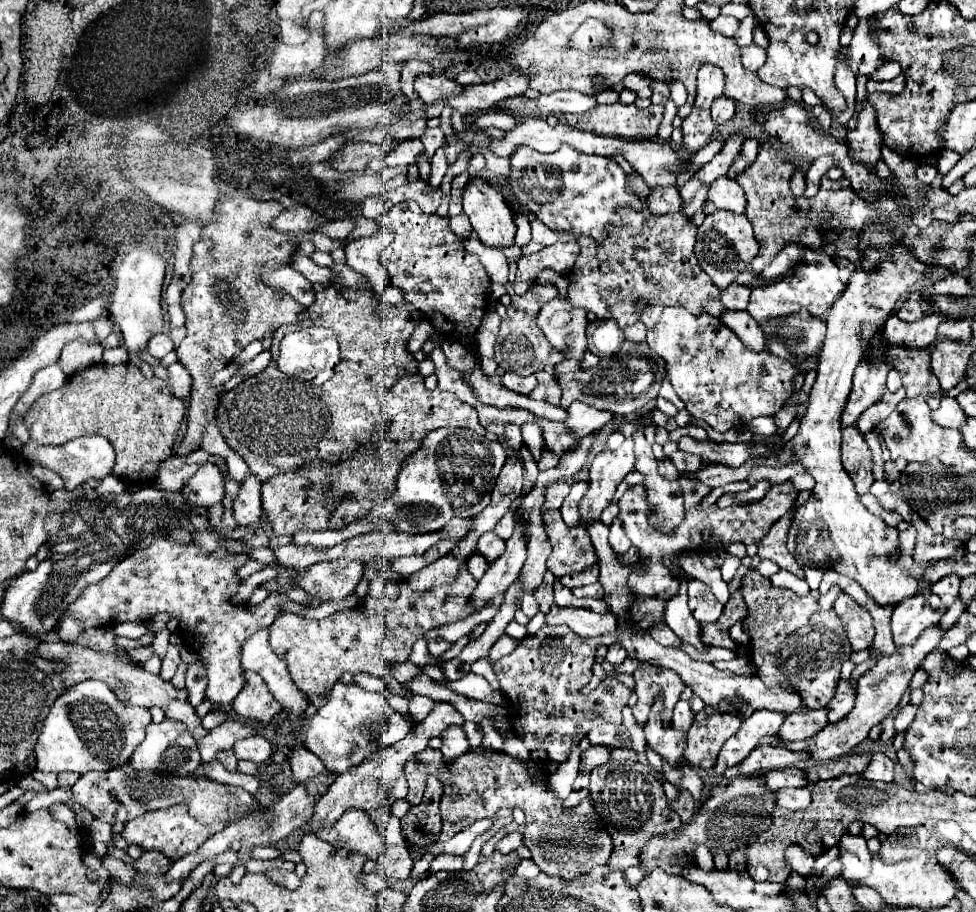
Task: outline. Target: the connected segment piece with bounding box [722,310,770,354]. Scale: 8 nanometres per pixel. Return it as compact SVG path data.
M726 310L722 314L722 324L732 328L732 332L738 334L738 338L744 342L744 346L748 346L748 350L752 350L756 354L760 350L770 350L768 344L766 344L764 330L756 324L756 320L748 312Z

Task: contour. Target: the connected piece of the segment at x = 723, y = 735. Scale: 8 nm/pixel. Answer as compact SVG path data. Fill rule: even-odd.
M723 700L718 708L704 708L702 712L698 712L694 716L692 728L688 730L688 746L684 752L684 758L698 770L710 770L716 762L716 756L720 752L720 748L724 746L724 742L736 734L736 730L740 728L740 720L734 714L734 706L728 706L728 702Z

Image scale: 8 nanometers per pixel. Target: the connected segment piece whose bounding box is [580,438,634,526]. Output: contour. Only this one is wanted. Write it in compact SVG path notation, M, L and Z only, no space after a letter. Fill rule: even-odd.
M626 438L624 444L618 450L602 452L594 458L590 480L588 480L588 492L580 502L580 514L582 514L582 526L590 518L600 518L602 510L610 504L616 486L622 482L622 478L634 470L634 442L632 438Z

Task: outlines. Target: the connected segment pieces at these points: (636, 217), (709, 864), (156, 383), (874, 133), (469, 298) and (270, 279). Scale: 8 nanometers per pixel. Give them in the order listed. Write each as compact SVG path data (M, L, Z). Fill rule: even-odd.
M620 208L620 218L620 226L616 226L616 230L608 230L608 238L600 246L596 246L596 242L592 242L592 238L588 236L580 238L580 258L570 272L570 300L576 308L594 312L598 320L612 318L620 324L620 328L626 328L640 322L646 306L680 304L688 306L688 310L704 310L706 302L720 298L718 286L708 278L694 254L698 226L692 222L692 218L682 212L652 216L648 214L648 210L628 208Z
M696 846L696 848L694 848L694 860L696 860L696 864L698 864L702 870L712 870L712 868L714 868L714 858L712 858L712 854L708 852L706 846Z
M126 362L118 366L96 364L68 378L64 388L38 398L24 418L36 444L60 446L80 436L104 436L116 450L114 474L126 484L150 484L160 462L170 458L186 404L172 395L165 380L151 379Z
M862 100L862 110L856 116L856 128L846 134L848 150L852 150L852 158L856 162L864 162L864 166L874 172L876 164L882 160L882 134L876 120L876 110L870 100Z
M414 200L392 206L380 222L382 228L396 234L396 240L382 251L379 259L390 274L391 284L404 290L406 300L416 304L440 332L450 338L463 333L472 339L486 313L482 299L489 300L490 278L478 256L464 250L464 238L450 230L448 218L440 214L424 214ZM453 331L454 334L450 334Z
M282 266L274 272L266 272L262 274L262 280L272 288L278 288L280 292L294 296L304 308L308 308L314 302L314 290L310 288L312 284L292 266Z

